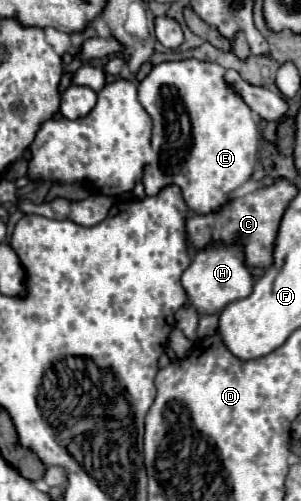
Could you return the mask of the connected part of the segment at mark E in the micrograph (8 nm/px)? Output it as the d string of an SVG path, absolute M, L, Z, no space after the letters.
M183 59L159 63L139 81L139 103L149 115L161 115L153 121L151 135L157 159L151 159L143 169L143 187L149 197L163 187L177 185L193 213L209 215L227 205L229 195L251 177L257 163L259 131L251 109L227 87L223 75L225 69L219 63Z

